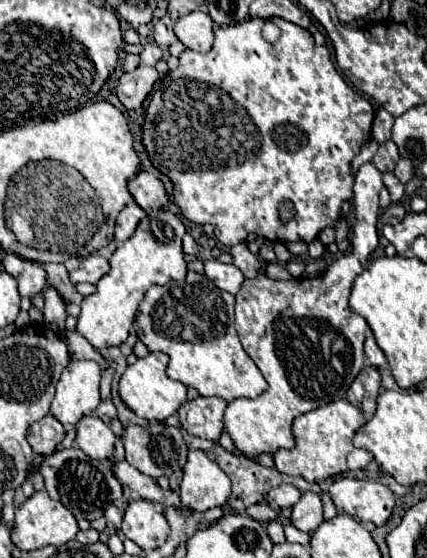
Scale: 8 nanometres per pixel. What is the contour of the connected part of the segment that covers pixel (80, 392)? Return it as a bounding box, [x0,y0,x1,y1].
[51,360,101,426]

